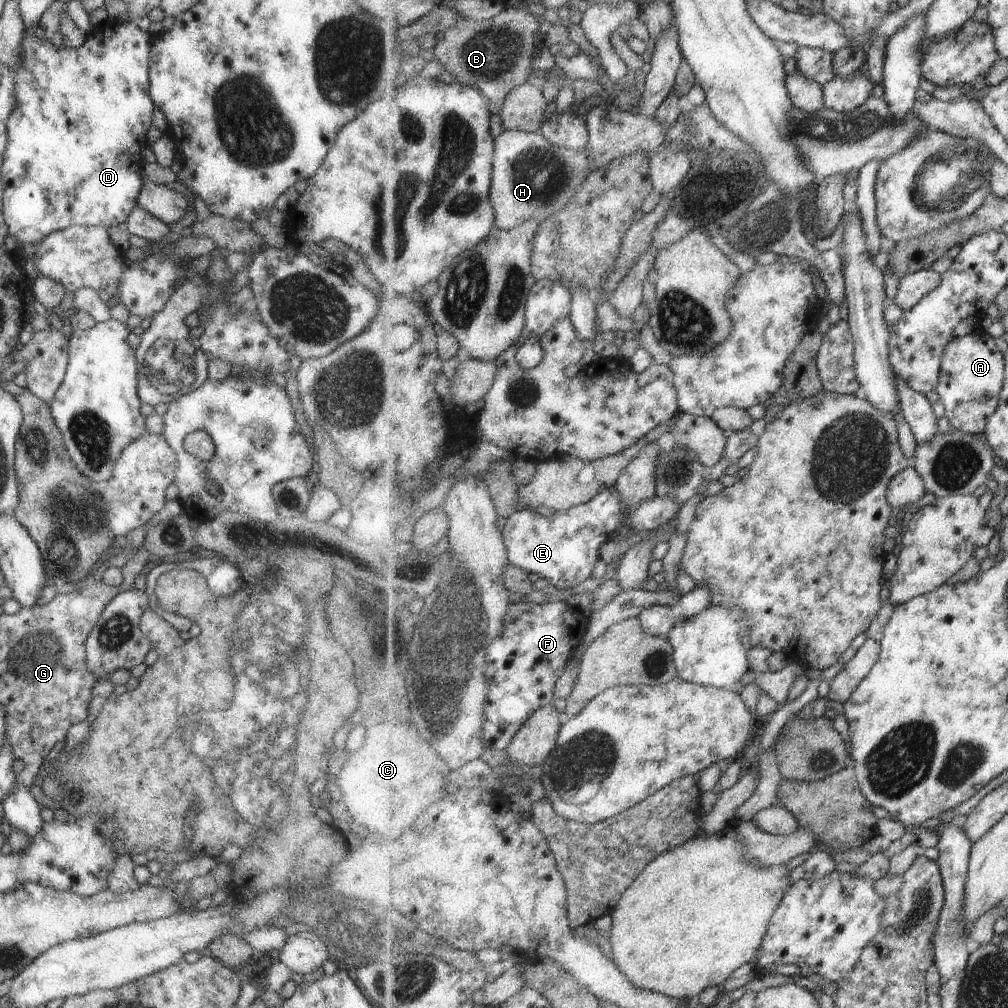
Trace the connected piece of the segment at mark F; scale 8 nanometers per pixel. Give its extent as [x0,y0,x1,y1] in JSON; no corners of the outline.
[482,601,589,750]

